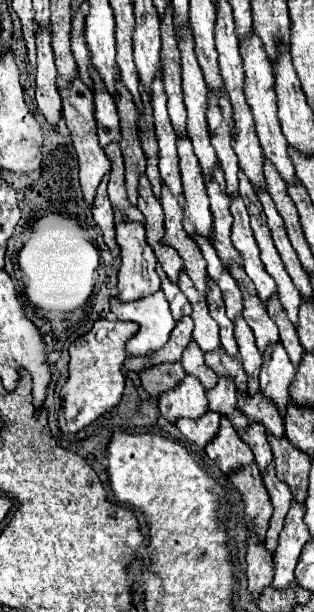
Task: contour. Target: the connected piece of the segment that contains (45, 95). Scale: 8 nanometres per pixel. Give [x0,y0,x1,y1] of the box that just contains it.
[35,30,63,126]

